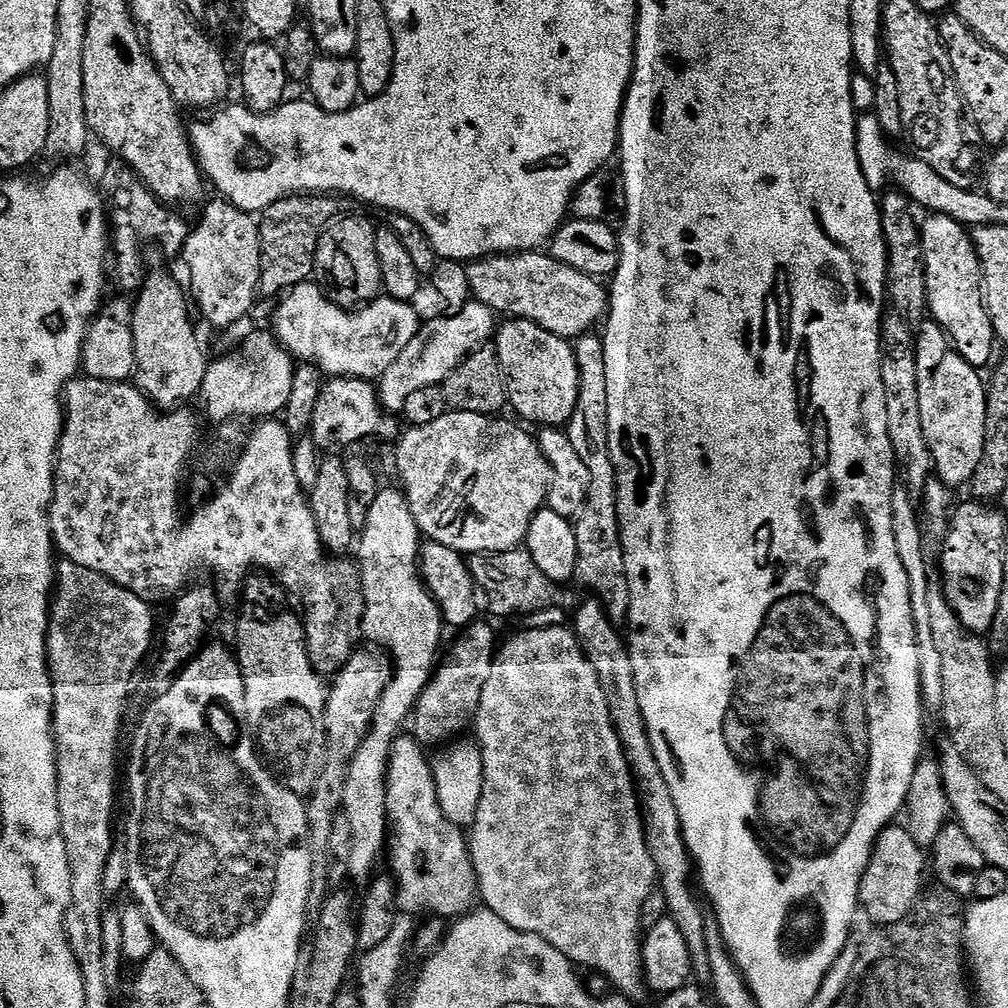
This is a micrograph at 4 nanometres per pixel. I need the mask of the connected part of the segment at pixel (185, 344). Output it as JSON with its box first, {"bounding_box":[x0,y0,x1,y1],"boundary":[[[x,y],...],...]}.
{"bounding_box":[130,271,210,410],"boundary":[[[149,271],[144,287],[135,297],[136,309],[130,315],[136,350],[134,383],[161,410],[175,410],[187,405],[187,400],[195,401],[210,363],[188,317],[187,299],[185,285],[183,288],[170,273]]]}

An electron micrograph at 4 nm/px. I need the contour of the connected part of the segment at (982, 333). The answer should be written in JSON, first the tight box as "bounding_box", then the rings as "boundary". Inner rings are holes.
{"bounding_box":[919,214,994,370],"boundary":[[[932,214],[929,220],[919,225],[920,246],[924,257],[924,281],[928,287],[927,311],[931,319],[943,326],[948,337],[952,339],[952,347],[966,358],[978,370],[989,367],[991,352],[994,349],[994,333],[992,331],[992,319],[988,316],[988,310],[984,307],[984,289],[980,274],[980,259],[976,257],[976,248],[972,245],[972,237],[969,229],[960,221],[950,216]]]}

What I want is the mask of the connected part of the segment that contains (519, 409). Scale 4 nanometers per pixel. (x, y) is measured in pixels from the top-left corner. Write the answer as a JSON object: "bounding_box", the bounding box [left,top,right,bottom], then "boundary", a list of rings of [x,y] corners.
{"bounding_box":[494,318,580,428],"boundary":[[[519,318],[505,319],[497,327],[494,333],[494,347],[504,375],[504,385],[508,387],[508,404],[517,412],[515,415],[521,421],[529,420],[529,422],[524,421],[529,425],[536,424],[535,426],[546,428],[560,428],[567,425],[568,419],[574,414],[574,406],[578,406],[580,393],[580,371],[575,347],[558,334],[542,330],[534,322]]]}

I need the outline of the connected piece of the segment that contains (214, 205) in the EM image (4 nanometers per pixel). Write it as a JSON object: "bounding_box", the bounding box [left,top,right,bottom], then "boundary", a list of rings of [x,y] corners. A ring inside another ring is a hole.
{"bounding_box":[182,199,260,328],"boundary":[[[209,199],[203,205],[200,221],[188,233],[182,260],[188,263],[188,276],[192,279],[190,292],[200,303],[201,314],[214,327],[228,328],[238,323],[251,310],[252,303],[258,300],[260,226],[253,213],[236,208],[226,199],[215,199]]]}

